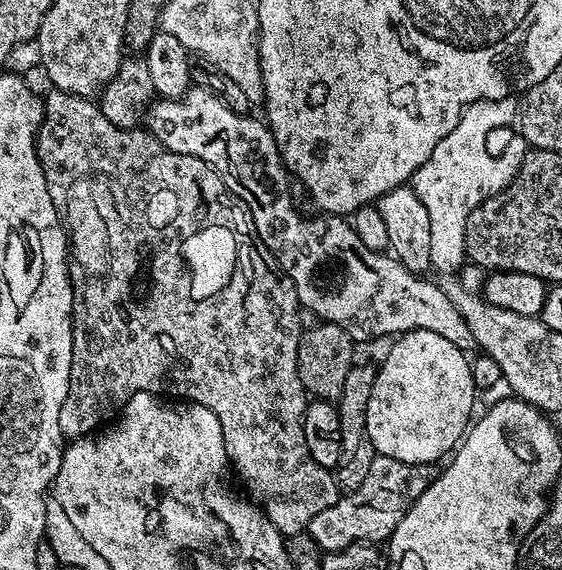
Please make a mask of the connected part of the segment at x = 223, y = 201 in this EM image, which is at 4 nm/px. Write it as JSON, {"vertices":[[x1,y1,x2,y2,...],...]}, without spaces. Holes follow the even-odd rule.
{"vertices":[[51,91,51,94,49,94,49,95,48,95,48,97,45,97,45,100,44,100,44,101,43,101,43,116,42,116,42,118,41,118,41,120,40,120,40,123,39,123,39,132,38,132,38,133,36,133,36,135,35,135,35,150,36,150,36,151,37,151,37,155,38,155,38,156,39,156,39,162,40,162,40,163,41,163,41,167,42,167,42,168,43,168,43,174,44,174,44,175,45,175,45,183,46,183,46,184,47,184,47,186,48,186,48,187,49,187,49,199,53,199,53,207,54,207,54,208,55,208,55,209,56,209,56,211,57,211,57,212,59,212,59,216,60,216,60,218,61,218,61,220,62,220,62,222,63,222,63,224,64,224,64,226,65,226,65,232,66,232,66,234,67,234,67,240,68,240,68,242,69,242,69,272,70,272,70,274,71,274,71,294,73,294,73,296,74,296,74,297,75,297,75,298,74,298,74,299,73,299,73,303,72,303,72,304,71,304,71,378,70,378,70,379,69,379,69,392,67,392,67,394,66,394,66,395,65,395,65,403,64,403,64,404,63,404,63,406,62,406,62,407,61,407,61,419,60,419,60,420,59,420,59,426,60,426,60,427,61,427,61,435,62,435,62,436,63,436,63,437,64,437,64,439,74,439,74,438,77,438,77,437,85,437,85,436,88,436,88,435,90,435,90,434,92,434,92,433,94,433,94,432,96,432,96,430,98,430,98,429,99,429,99,428,100,428,100,427,103,427,103,426,106,426,106,425,107,425,107,424,108,424,108,422,110,422,110,421,111,421,111,420,112,420,112,418,114,418,114,417,115,417,115,416,116,416,116,414,118,414,118,413,119,413,119,412,120,412,120,411,121,411,121,410,123,410,123,408,124,408,124,407,125,407,125,403,126,403,126,402,127,402,127,401,128,401,128,400,129,400,129,398,130,398,130,397,132,397,132,396,133,396,133,395,137,395,137,394,138,394,138,393,154,393,154,394,156,394,156,395,163,395,163,394,167,394,167,395,170,395,170,396,171,396,171,397,172,397,172,398,175,398,175,399,186,399,186,400,187,400,187,401,188,401,188,402,191,402,191,403,194,403,194,404,196,404,196,405,204,405,204,406,205,406,205,407,209,407,209,411,213,411,213,415,217,415,217,419,218,419,218,420,219,420,219,422,220,422,220,423,221,423,221,427,222,427,222,428,223,428,223,438,224,438,224,439,225,439,225,451,226,451,226,452,227,452,227,460,228,460,228,462,230,462,230,464,231,464,231,465,232,465,232,466,233,466,233,469,234,469,234,472,235,472,235,469,236,469,236,471,237,471,237,472,239,472,239,477,240,477,240,479,241,479,241,480,243,480,243,485,244,485,244,487,245,487,245,488,247,488,247,489,248,489,248,491,247,491,247,490,246,490,246,492,247,492,247,493,248,493,248,494,249,494,249,497,250,497,250,500,251,500,251,501,252,501,252,502,254,502,254,504,256,504,256,505,258,505,258,506,259,506,259,508,260,508,260,509,262,509,262,511,263,511,263,515,264,515,264,517,268,517,268,518,269,518,269,520,270,520,270,521,271,521,271,522,272,522,272,523,273,523,273,527,277,527,277,531,278,531,278,532,279,532,279,533,281,533,281,534,284,534,284,535,292,535,292,534,295,534,295,533,301,533,301,532,304,532,304,530,306,530,306,528,307,528,307,524,309,524,309,523,310,523,310,522,311,522,311,521,312,521,312,520,313,520,313,519,317,519,317,515,321,515,321,511,325,511,325,507,333,507,333,506,334,506,334,505,336,505,336,504,337,504,337,503,338,503,338,501,339,501,339,499,340,499,340,496,341,496,341,494,340,494,340,491,339,491,339,489,338,489,338,483,337,483,337,481,336,481,336,478,337,478,337,477,336,477,336,474,335,474,335,473,334,473,334,472,332,472,332,470,330,470,330,469,326,469,326,468,325,468,325,467,321,467,321,466,320,466,320,465,319,465,319,464,317,464,317,462,315,462,315,460,314,460,314,459,313,459,313,455,309,455,309,447,305,447,305,431,304,431,304,430,303,430,303,424,304,424,304,423,305,423,305,411,306,411,306,410,307,410,307,402,308,402,308,400,309,400,309,394,308,394,308,392,307,392,307,390,306,390,306,389,304,389,304,388,303,388,303,384,302,384,302,383,301,383,301,379,300,379,300,378,299,378,299,368,298,368,298,367,297,367,297,355,298,355,298,354,299,354,299,341,300,341,300,340,301,340,301,338,302,338,302,337,303,337,303,335,304,335,304,332,305,332,305,325,302,325,302,323,301,323,301,322,299,322,299,313,300,313,300,314,301,314,301,306,300,306,300,304,299,304,299,296,298,296,298,295,297,295,297,291,296,291,296,290,295,290,295,285,294,285,294,283,292,283,292,281,291,281,291,280,290,280,290,279,288,279,288,277,287,277,287,275,286,275,286,273,284,273,284,272,283,272,283,270,282,270,282,269,280,269,280,267,279,267,279,265,278,265,278,264,277,264,277,263,276,263,276,261,275,261,275,259,274,259,274,257,272,257,272,256,271,256,271,254,270,254,270,253,268,253,268,251,267,251,267,248,265,248,265,246,264,246,264,245,263,245,263,240,262,240,262,239,261,239,261,238,260,238,260,237,259,237,259,232,258,232,258,231,257,231,257,227,256,227,256,226,255,226,255,221,254,221,254,220,253,220,253,218,252,218,252,217,251,217,251,213,250,213,250,211,248,211,248,210,247,210,247,207,246,207,246,205,244,205,244,204,243,204,243,202,242,202,242,200,240,200,240,198,239,198,239,197,238,197,238,196,236,196,236,194,235,194,235,193,234,193,234,192,232,192,232,190,231,190,231,189,230,189,230,188,229,188,229,185,228,185,228,182,227,182,227,181,226,181,226,180,225,180,225,177,224,177,224,174,222,174,222,173,220,173,220,172,219,172,219,170,217,170,217,169,215,169,215,168,214,168,214,167,213,167,213,166,212,166,212,165,207,165,207,164,205,164,205,163,204,163,204,162,203,162,203,159,202,159,202,158,201,158,201,157,195,157,195,156,193,156,193,155,181,155,181,154,180,154,180,153,179,153,179,151,169,151,169,150,168,150,168,149,166,149,166,147,164,147,164,146,163,146,163,145,162,145,162,144,161,144,161,142,159,142,159,141,158,141,158,139,156,139,156,137,155,137,155,136,154,136,154,135,152,135,152,133,149,133,149,132,147,132,147,130,146,130,146,128,143,128,143,127,136,127,136,128,133,128,133,129,122,129,122,128,121,128,121,127,117,127,117,126,116,126,116,125,114,125,114,124,113,124,113,123,111,123,111,122,110,122,110,121,109,121,109,119,107,119,107,118,106,118,106,117,105,117,105,115,104,115,104,114,103,114,103,110,102,110,102,108,100,108,100,106,99,106,99,105,98,105,98,104,96,104,96,102,95,102,95,101,94,101,94,100,92,100,92,98,90,98,90,97,78,97,78,95,77,95,77,94,75,94,75,93,65,93,65,92,62,92,62,91],[197,311,221,311,221,313,223,313,223,315,245,315,245,321,243,321,243,323,241,323,241,325,239,325,239,327,241,327,241,329,239,329,239,335,237,335,237,329,235,329,235,335,231,335,231,329,227,329,227,331,225,331,225,329,223,329,223,327,225,327,225,325,223,325,223,323,217,323,217,321,215,321,215,323,213,323,213,329,199,329,199,327,197,327,197,317,199,317,199,313,197,313],[225,333,229,333,229,335,231,335,231,337,229,337,229,339,233,339,233,341,229,341,229,343,213,343,213,341,211,341,211,339,213,339,213,337,215,337,215,339,223,339,223,337,225,337]]}

